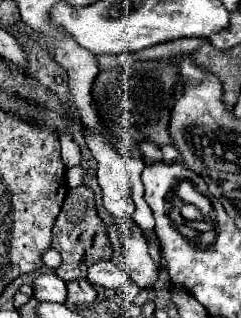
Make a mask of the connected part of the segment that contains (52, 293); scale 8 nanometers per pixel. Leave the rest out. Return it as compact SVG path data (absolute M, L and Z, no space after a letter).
M57 274L37 276L33 290L35 290L33 296L39 302L65 302L67 300L67 286Z

